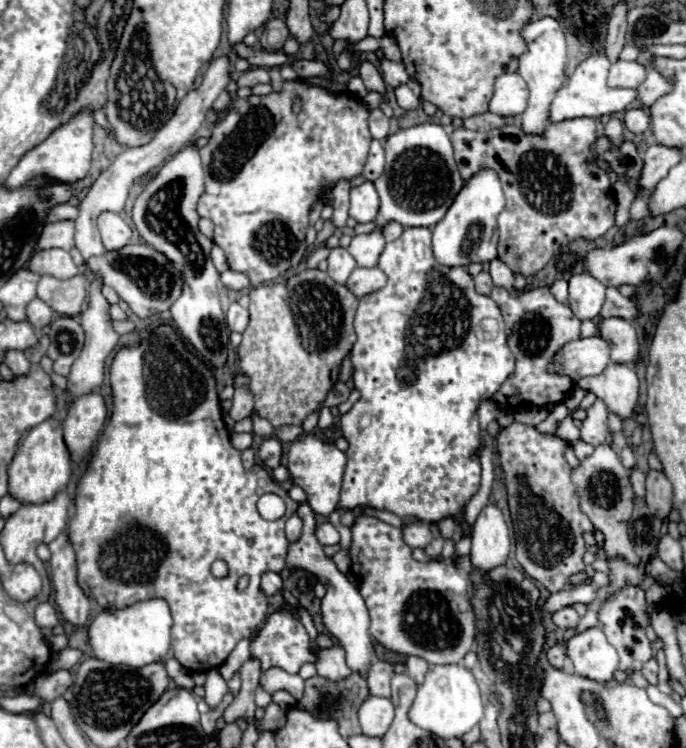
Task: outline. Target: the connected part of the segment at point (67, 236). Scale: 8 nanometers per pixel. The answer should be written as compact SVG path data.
M58 221L48 223L38 239L38 249L52 249L60 247L70 251L74 247L74 221Z

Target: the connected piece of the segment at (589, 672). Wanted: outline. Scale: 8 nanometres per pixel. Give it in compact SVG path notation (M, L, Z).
M600 627L586 629L568 639L568 657L574 663L574 671L594 681L624 681L626 675L616 669L618 653L606 641Z

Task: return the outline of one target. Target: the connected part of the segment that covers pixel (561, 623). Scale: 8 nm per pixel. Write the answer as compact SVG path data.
M562 607L560 611L556 611L552 615L552 621L556 627L562 627L562 629L570 629L570 627L576 627L578 625L578 613L574 611L574 607Z

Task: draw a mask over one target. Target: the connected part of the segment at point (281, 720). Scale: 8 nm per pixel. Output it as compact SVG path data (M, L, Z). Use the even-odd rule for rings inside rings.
M270 703L270 705L266 707L264 719L262 719L262 721L256 721L256 725L258 725L260 729L266 729L266 731L276 731L276 729L280 729L284 723L286 723L286 713L284 713L284 709L280 709L276 703Z

